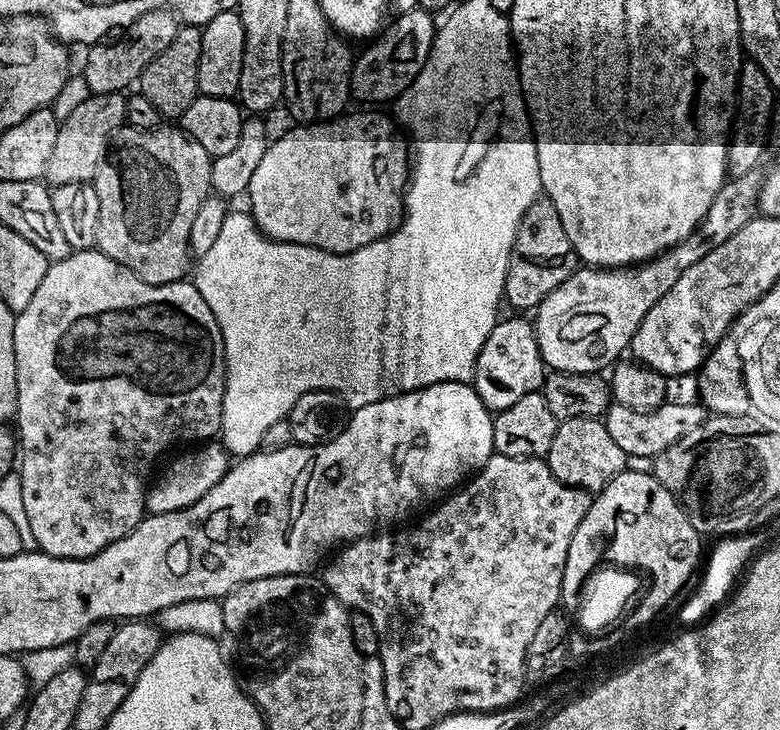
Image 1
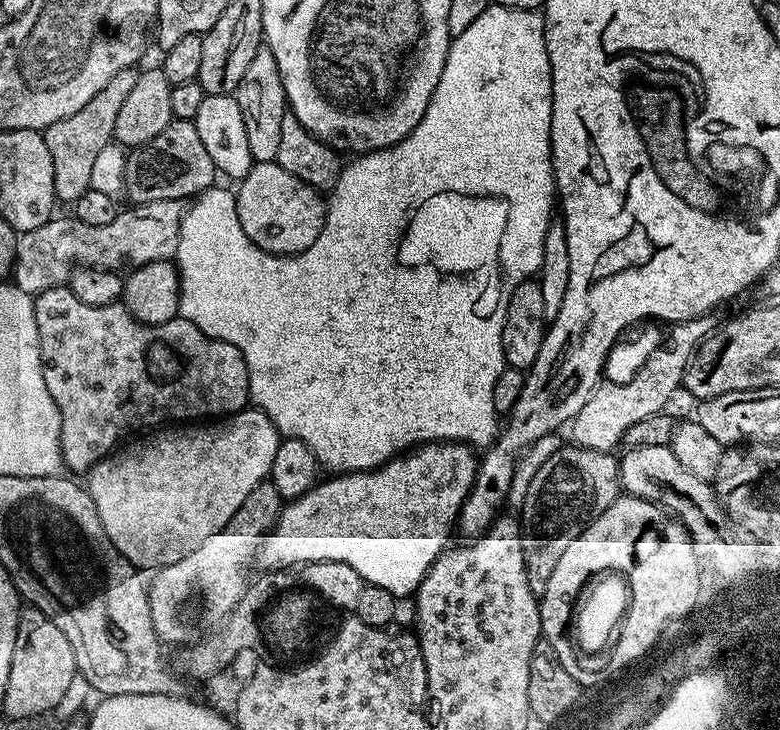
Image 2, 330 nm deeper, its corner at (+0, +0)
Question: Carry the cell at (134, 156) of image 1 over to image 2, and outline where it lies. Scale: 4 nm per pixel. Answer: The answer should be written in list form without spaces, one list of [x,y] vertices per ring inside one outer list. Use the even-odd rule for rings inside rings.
[[[171,120],[150,142],[143,144],[141,148],[131,149],[124,161],[124,191],[125,197],[129,196],[132,204],[145,204],[146,202],[158,202],[159,200],[184,200],[195,198],[207,188],[217,183],[218,173],[214,162],[210,162],[210,154],[206,154],[206,146],[202,146],[202,138],[198,138],[198,130],[195,123],[190,120]]]

